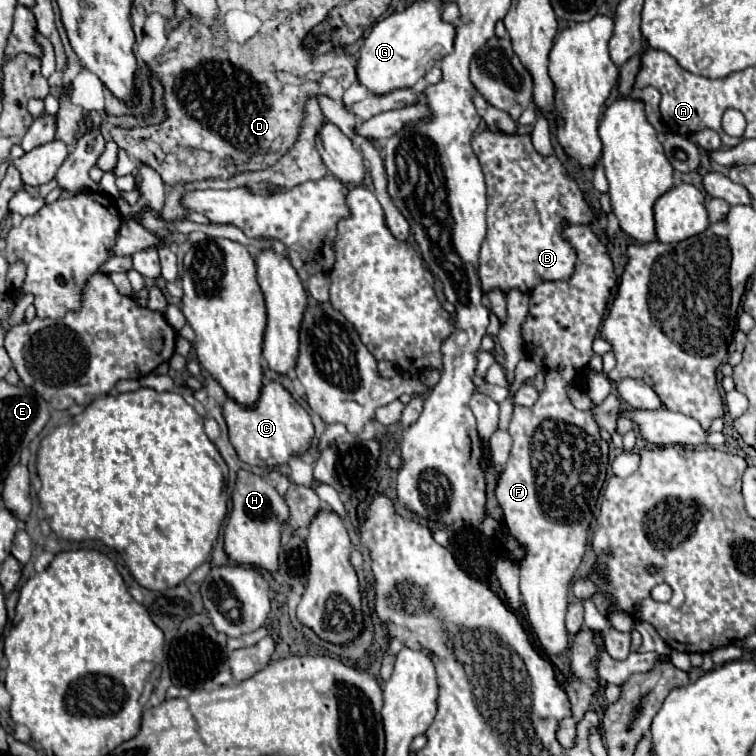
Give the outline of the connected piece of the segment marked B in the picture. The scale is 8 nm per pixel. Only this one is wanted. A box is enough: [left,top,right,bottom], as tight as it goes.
[472,130,592,292]

